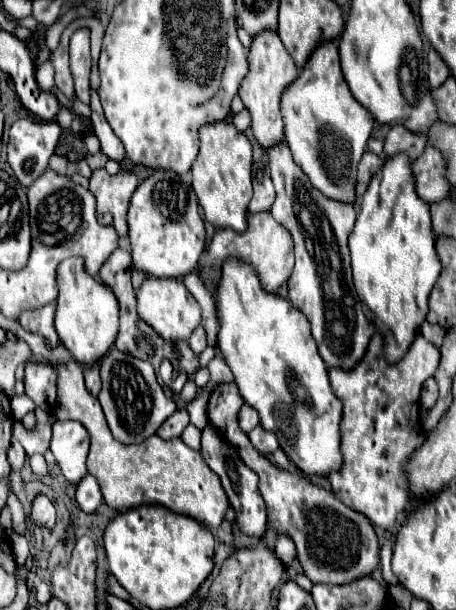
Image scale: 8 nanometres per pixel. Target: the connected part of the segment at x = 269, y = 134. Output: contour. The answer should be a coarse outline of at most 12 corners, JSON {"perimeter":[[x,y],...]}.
{"perimeter":[[276,31],[252,37],[240,99],[258,143],[284,139],[280,97],[298,67]]}

